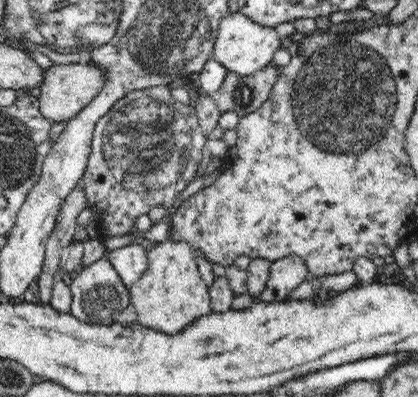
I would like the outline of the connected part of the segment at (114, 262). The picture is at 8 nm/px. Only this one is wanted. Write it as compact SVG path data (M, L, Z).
M130 243L129 246L114 252L107 252L106 258L128 290L141 278L148 267L145 248L137 243Z

